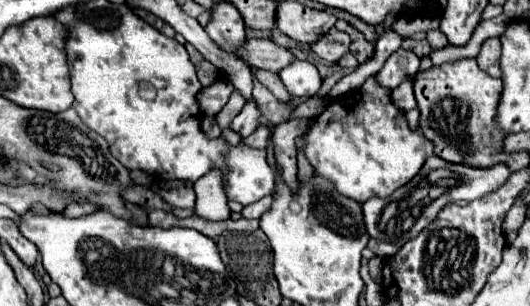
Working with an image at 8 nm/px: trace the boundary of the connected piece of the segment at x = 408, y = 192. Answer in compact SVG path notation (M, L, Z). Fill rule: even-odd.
M436 155L426 159L422 171L404 187L396 189L390 197L386 199L368 199L362 203L362 213L364 213L364 225L370 237L402 245L410 239L414 239L428 223L434 221L438 211L446 207L450 201L474 201L490 191L500 189L510 177L510 169L506 163L496 163L492 167L470 167L462 163L450 163L444 161Z

